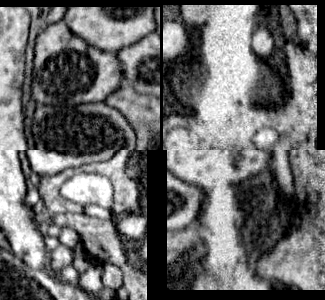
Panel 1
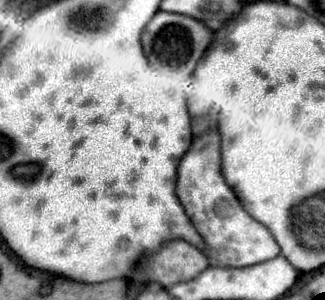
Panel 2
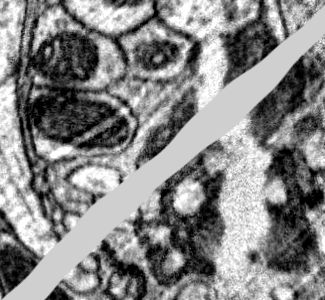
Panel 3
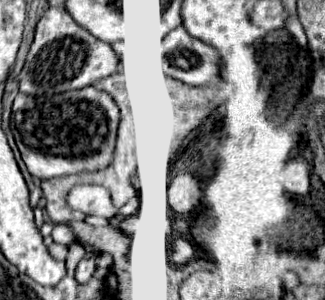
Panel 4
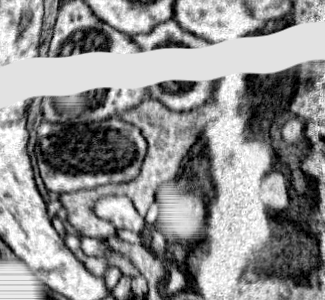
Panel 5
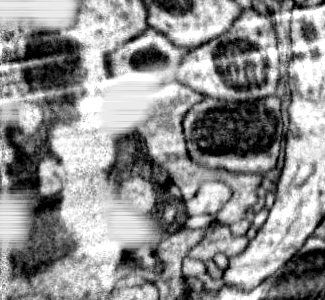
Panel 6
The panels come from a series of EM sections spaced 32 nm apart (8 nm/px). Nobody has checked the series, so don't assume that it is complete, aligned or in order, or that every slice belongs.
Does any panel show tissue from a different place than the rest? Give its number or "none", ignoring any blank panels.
2

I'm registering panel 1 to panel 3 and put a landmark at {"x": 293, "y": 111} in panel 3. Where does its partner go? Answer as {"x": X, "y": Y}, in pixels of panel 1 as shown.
{"x": 288, "y": 240}

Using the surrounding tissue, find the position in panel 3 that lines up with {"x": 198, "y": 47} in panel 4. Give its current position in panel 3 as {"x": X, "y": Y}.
{"x": 179, "y": 40}

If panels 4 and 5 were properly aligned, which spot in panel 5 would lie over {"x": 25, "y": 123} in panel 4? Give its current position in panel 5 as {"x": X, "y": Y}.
{"x": 50, "y": 146}

